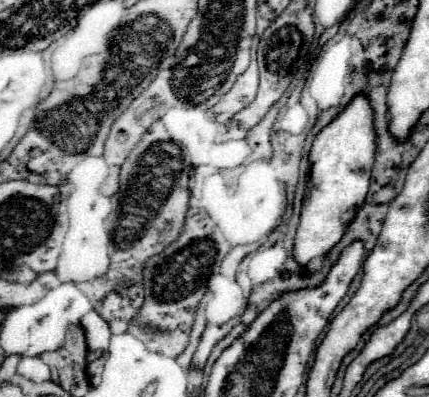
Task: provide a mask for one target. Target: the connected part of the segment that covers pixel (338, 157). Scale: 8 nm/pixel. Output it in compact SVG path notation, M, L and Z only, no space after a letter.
M357 95L337 119L333 119L313 141L309 163L311 177L307 183L301 223L295 235L293 257L295 261L307 269L313 257L325 257L335 243L343 237L347 225L355 219L359 207L363 205L371 167L375 161L375 131L373 131L373 109L363 95Z

